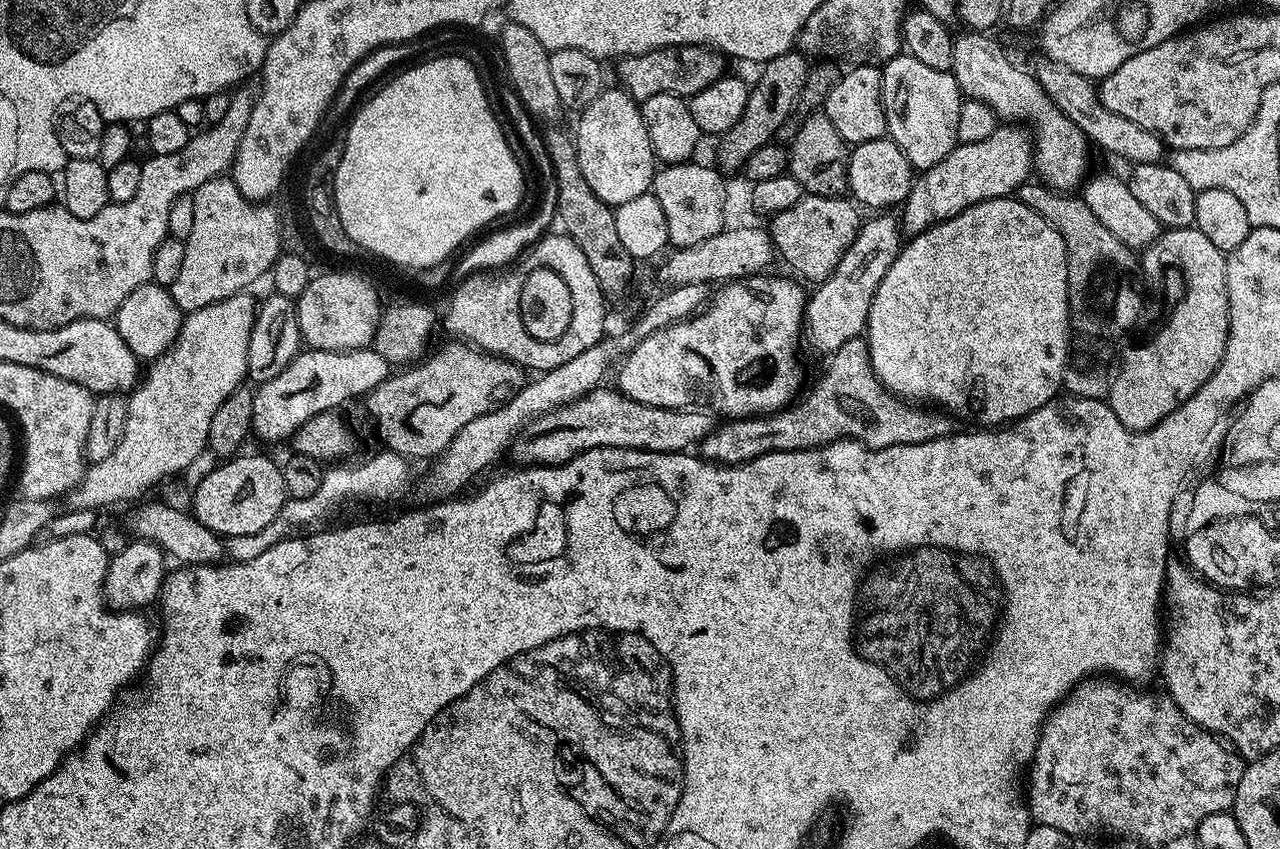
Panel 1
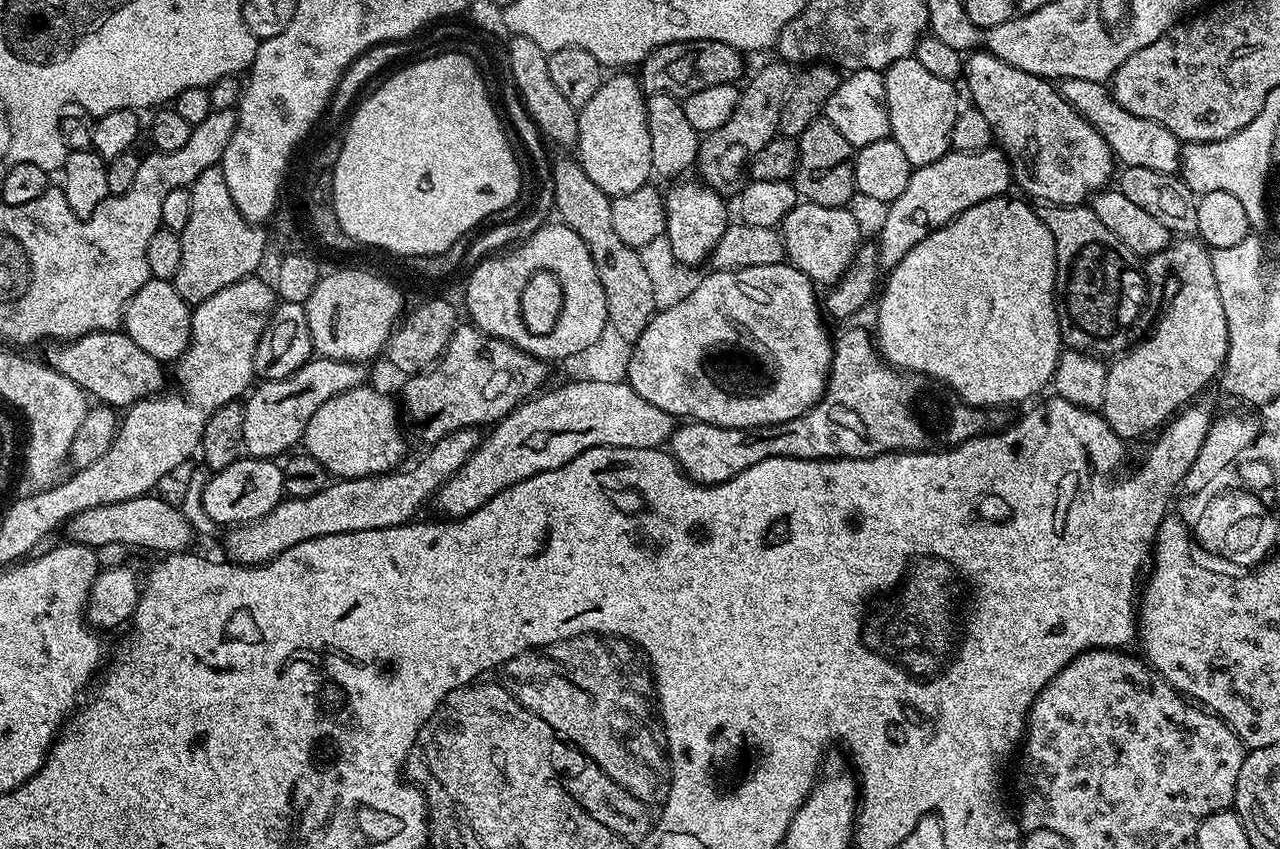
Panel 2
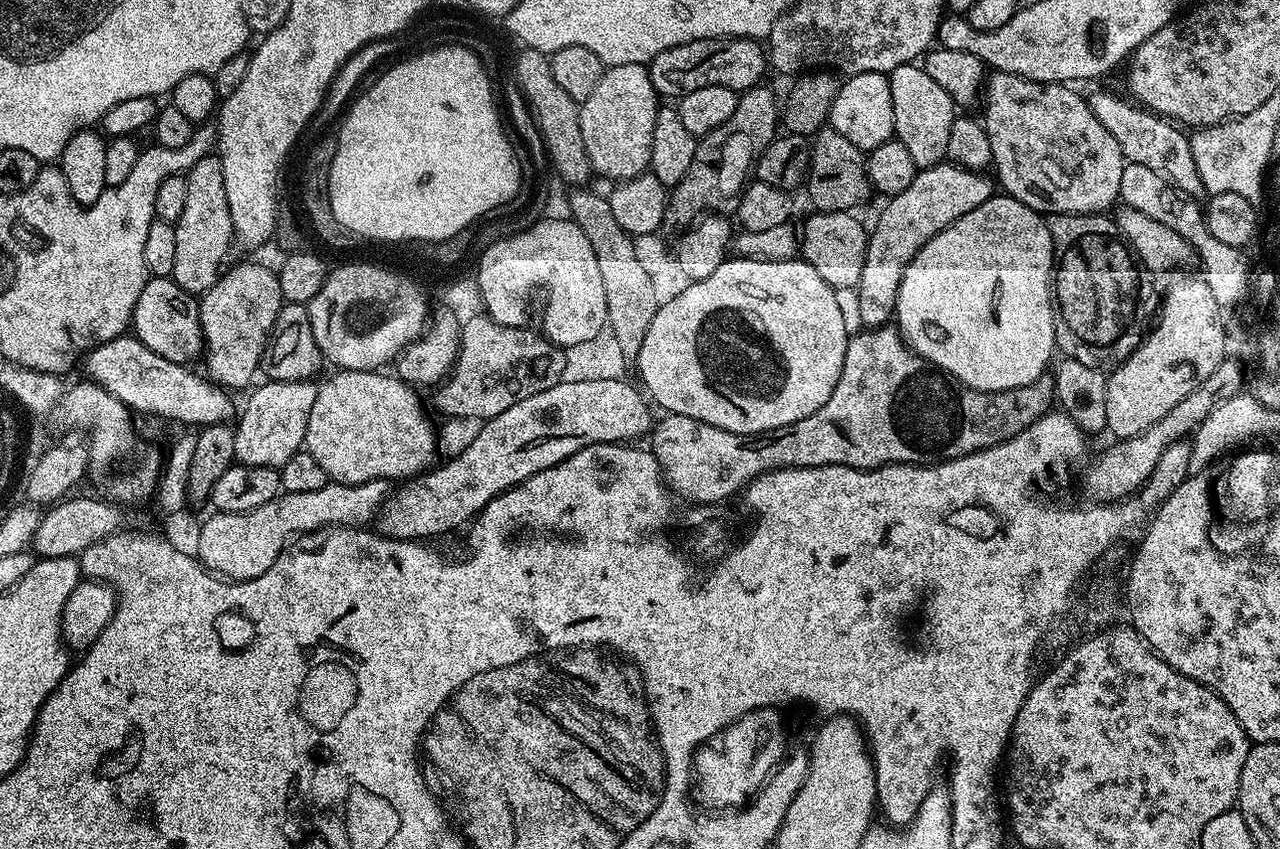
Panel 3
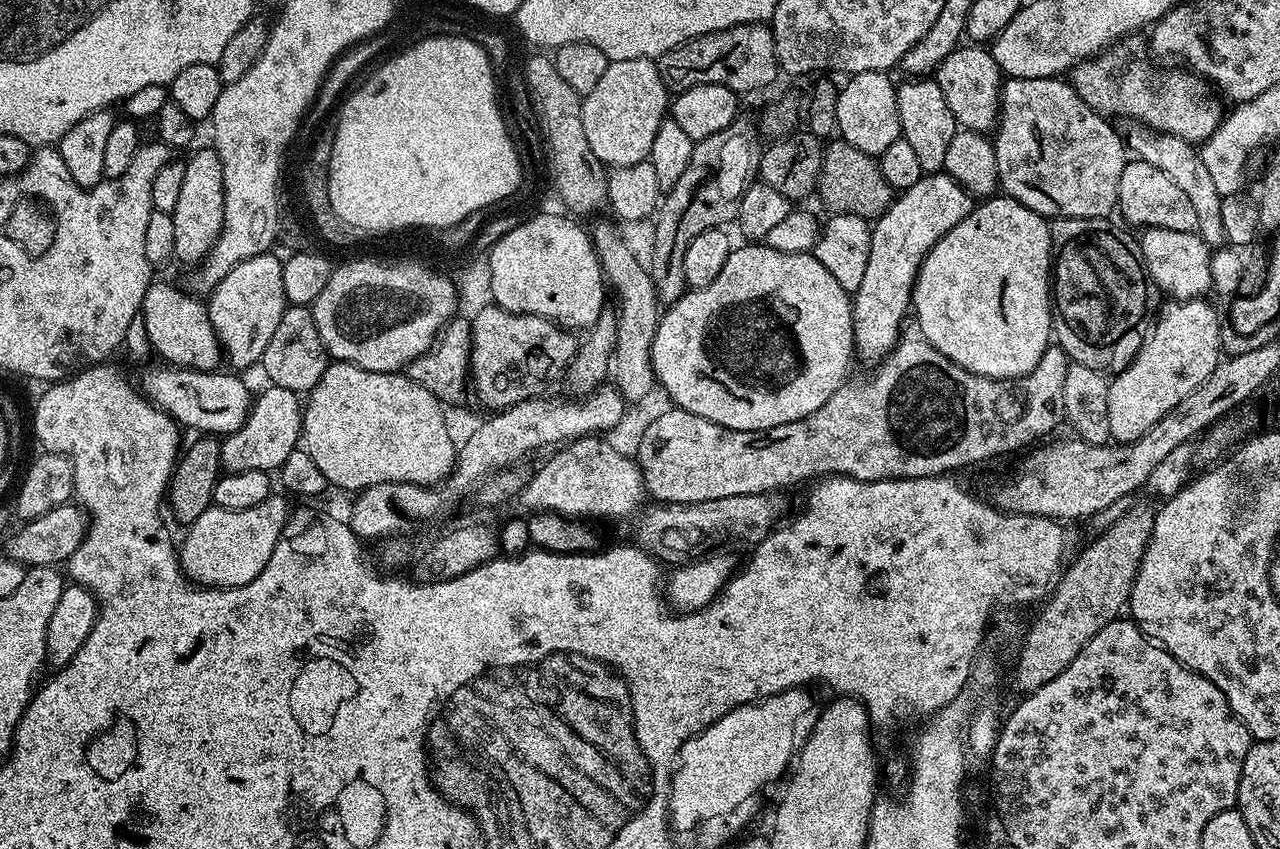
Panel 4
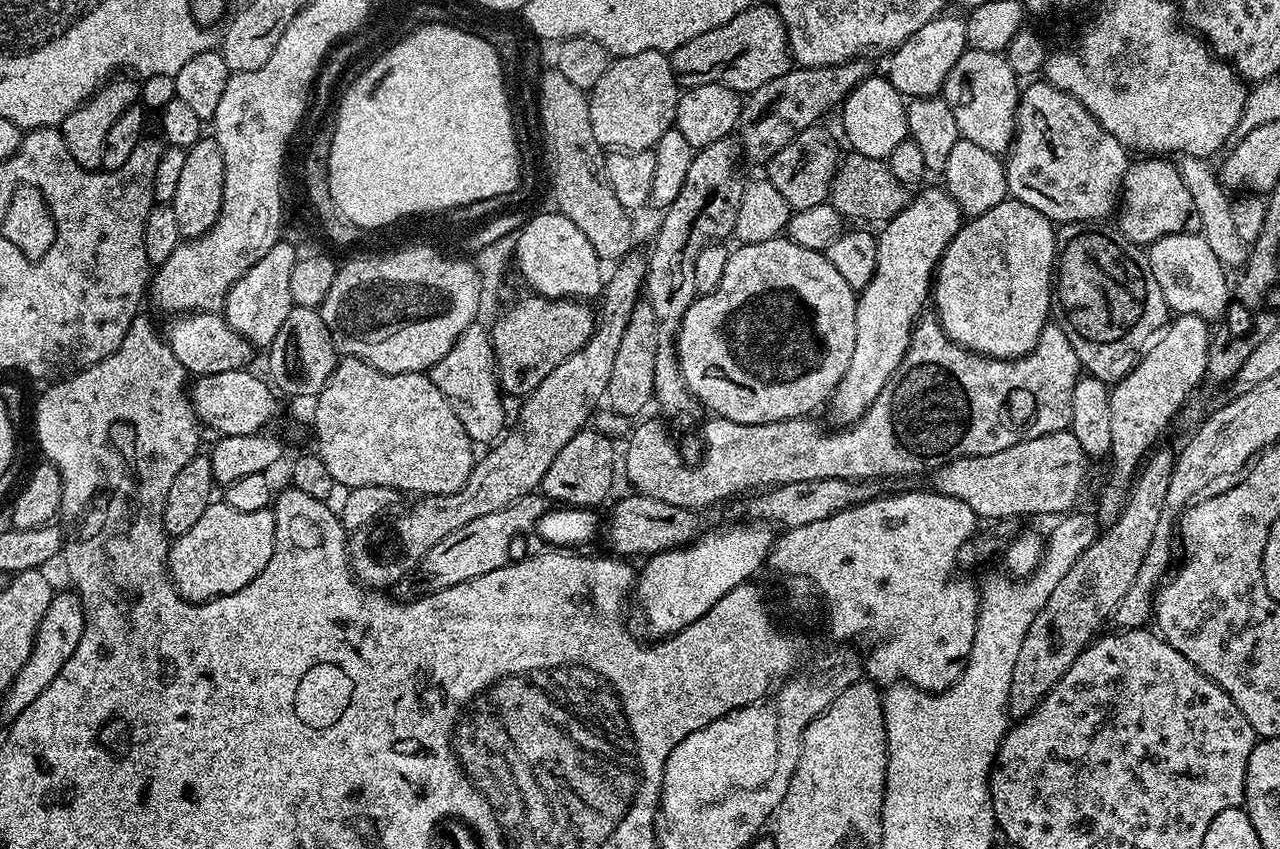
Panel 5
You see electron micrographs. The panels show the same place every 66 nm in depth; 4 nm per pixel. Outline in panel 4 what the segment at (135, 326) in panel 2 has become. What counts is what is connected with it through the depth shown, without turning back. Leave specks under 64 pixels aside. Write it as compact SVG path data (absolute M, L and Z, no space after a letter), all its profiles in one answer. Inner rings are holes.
M154 282L146 290L142 315L151 351L157 352L164 359L161 361L177 368L193 368L199 372L215 372L221 367L220 339L210 322L208 306L203 299L195 300L179 292L172 284Z

